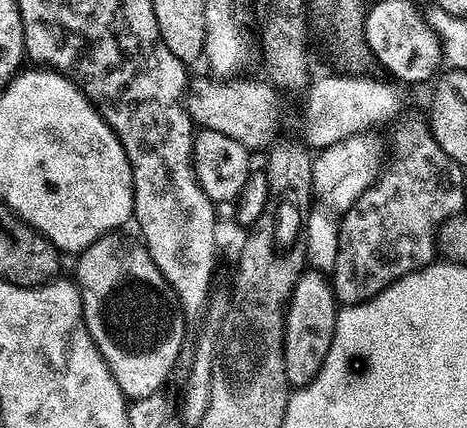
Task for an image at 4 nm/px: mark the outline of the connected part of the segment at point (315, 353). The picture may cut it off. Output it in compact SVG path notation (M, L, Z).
M305 269L293 288L284 316L284 359L289 387L308 386L318 376L326 352L330 352L330 340L334 340L337 309L331 281L317 270Z

